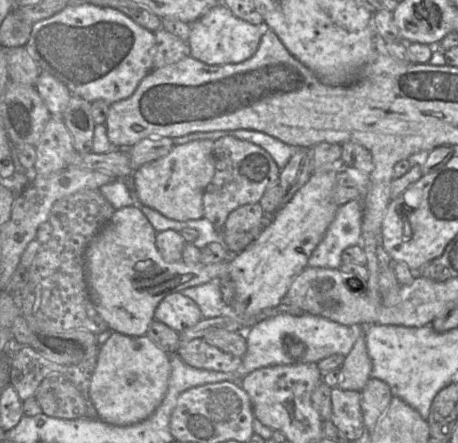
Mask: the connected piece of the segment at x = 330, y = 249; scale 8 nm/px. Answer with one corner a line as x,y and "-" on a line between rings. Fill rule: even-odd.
361,199
338,206
333,221
308,259
307,267
339,269
343,250
360,244
362,211

